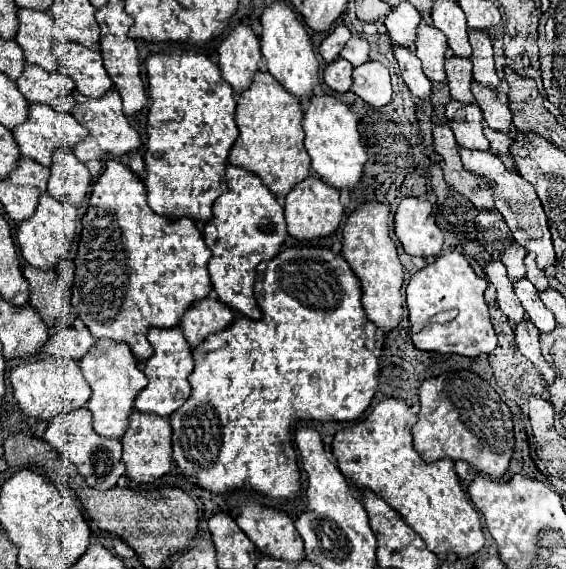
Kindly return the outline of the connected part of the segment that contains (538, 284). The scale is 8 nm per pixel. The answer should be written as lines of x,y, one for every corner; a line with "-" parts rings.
527,254
527,258
525,258
525,266
527,266
527,280
531,280
533,286
535,286
539,292
549,290
549,282
547,282
545,274
537,268
537,264
535,264
535,256
533,256
533,254

